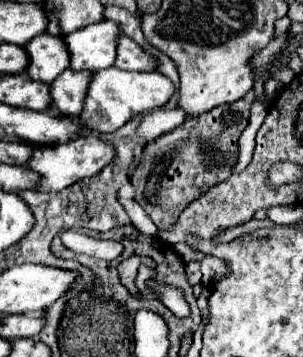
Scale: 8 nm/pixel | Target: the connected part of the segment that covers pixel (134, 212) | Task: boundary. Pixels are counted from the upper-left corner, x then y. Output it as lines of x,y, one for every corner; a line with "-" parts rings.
119,198
119,202
125,206
125,210
127,210
131,222
133,222
133,226
135,226
141,234
147,234
147,236
151,236
151,238
155,238
155,240
159,238
159,228
153,224
153,220
145,214
145,210
143,210
135,200
121,200
121,198

